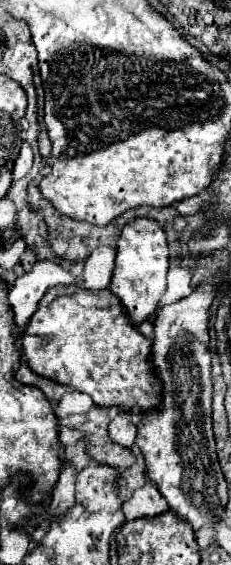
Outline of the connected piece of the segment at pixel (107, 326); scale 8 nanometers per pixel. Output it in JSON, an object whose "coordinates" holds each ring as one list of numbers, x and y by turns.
{"coordinates":[[76,286,50,288,24,332,22,350,30,370,52,382,88,394,96,406,118,406,122,412,130,412,136,406,140,412,148,412,162,404,162,382,156,378,152,364,148,362,152,356,152,340,142,336,136,326,130,324,126,308,110,290,90,292]]}

